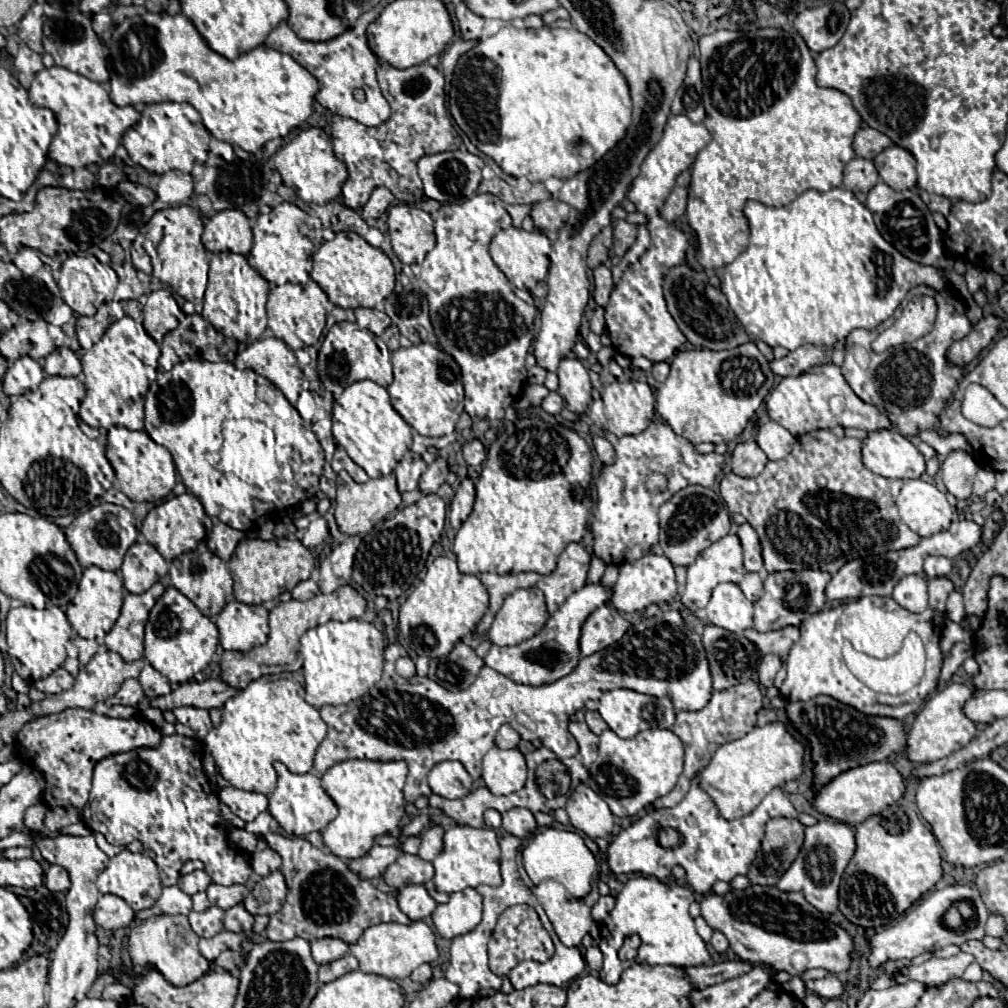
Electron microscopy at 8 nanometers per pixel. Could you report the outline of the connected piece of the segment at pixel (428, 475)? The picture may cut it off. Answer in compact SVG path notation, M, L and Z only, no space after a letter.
M438 456L438 458L428 466L428 470L422 474L422 478L420 478L420 490L422 490L424 494L436 492L436 490L440 488L440 484L446 482L448 472L450 472L448 460L442 458L442 456Z

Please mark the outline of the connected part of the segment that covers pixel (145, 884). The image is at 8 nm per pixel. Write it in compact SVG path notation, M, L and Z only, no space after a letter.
M122 850L120 854L116 854L114 858L110 858L108 868L98 876L96 886L102 894L116 894L120 896L134 912L152 908L154 902L160 898L162 892L162 884L158 878L158 868L154 864L154 860L146 854L134 854L130 850Z

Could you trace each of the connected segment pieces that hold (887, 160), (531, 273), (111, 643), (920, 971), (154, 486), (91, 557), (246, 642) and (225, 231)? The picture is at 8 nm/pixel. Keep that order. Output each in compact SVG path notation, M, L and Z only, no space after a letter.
M894 144L882 150L874 164L880 178L892 190L912 190L916 186L916 160L908 150Z
M514 226L500 230L490 242L490 256L492 256L494 264L506 274L506 278L516 288L526 288L526 290L532 290L538 282L542 282L546 278L548 266L550 266L550 258L548 258L550 252L552 252L550 240L544 234L526 232L522 228L514 228Z
M156 582L144 594L126 594L120 618L114 628L106 634L108 650L120 654L126 662L140 660L144 656L144 626L148 620L148 612L154 602L164 594L166 586Z
M960 952L948 960L942 958L930 958L920 966L910 966L900 970L900 976L904 976L906 980L918 980L924 986L932 988L932 986L940 986L946 984L952 978L962 978L964 970L968 968L968 964L974 962L972 954Z
M120 426L110 428L106 458L116 472L120 490L134 502L160 502L172 492L176 484L176 468L170 452L156 444L146 432L134 432Z
M100 504L90 508L88 512L74 518L74 522L66 528L66 540L70 542L72 550L76 552L80 564L98 566L102 570L120 570L126 550L136 542L138 530L134 526L134 516L124 506L116 504Z
M232 600L216 620L224 650L252 650L268 640L268 610L264 606Z
M222 210L204 220L202 244L208 252L248 254L252 250L252 228L240 210Z

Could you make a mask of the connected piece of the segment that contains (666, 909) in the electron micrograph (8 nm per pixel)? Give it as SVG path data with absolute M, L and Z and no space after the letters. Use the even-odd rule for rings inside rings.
M638 875L630 878L622 892L616 896L616 906L612 908L606 922L600 924L600 950L603 954L603 966L600 970L600 978L606 984L618 982L622 972L634 962L650 965L702 966L710 960L710 954L706 950L704 940L694 930L694 920L688 914L690 902L694 902L696 896L686 886L666 886L654 876ZM630 934L638 934L642 944L638 948L638 956L634 960L620 960L618 950L622 948L624 940Z

